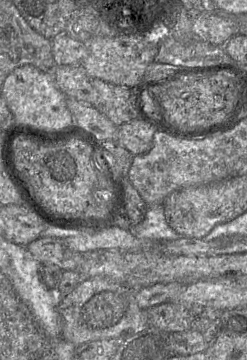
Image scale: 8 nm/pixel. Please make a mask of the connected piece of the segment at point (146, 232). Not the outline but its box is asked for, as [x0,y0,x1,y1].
[130,205,182,240]

